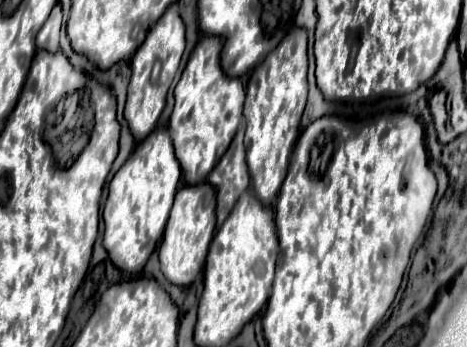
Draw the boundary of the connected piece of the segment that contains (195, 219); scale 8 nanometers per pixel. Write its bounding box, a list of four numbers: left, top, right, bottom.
[158,183,216,287]

